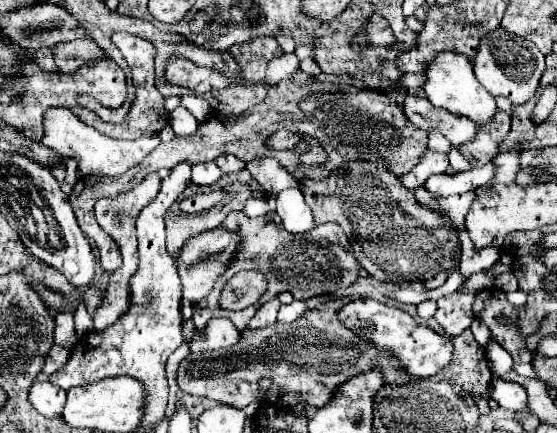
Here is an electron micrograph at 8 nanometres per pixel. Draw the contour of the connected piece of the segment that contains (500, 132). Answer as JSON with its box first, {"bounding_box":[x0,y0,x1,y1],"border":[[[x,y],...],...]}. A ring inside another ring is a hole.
{"bounding_box":[459,108,511,166],"border":[[[497,108],[495,118],[491,118],[487,126],[477,126],[475,140],[465,142],[465,146],[459,148],[459,152],[471,162],[471,166],[483,166],[485,162],[493,160],[499,154],[497,146],[509,132],[509,126],[511,126],[509,114]]]}

